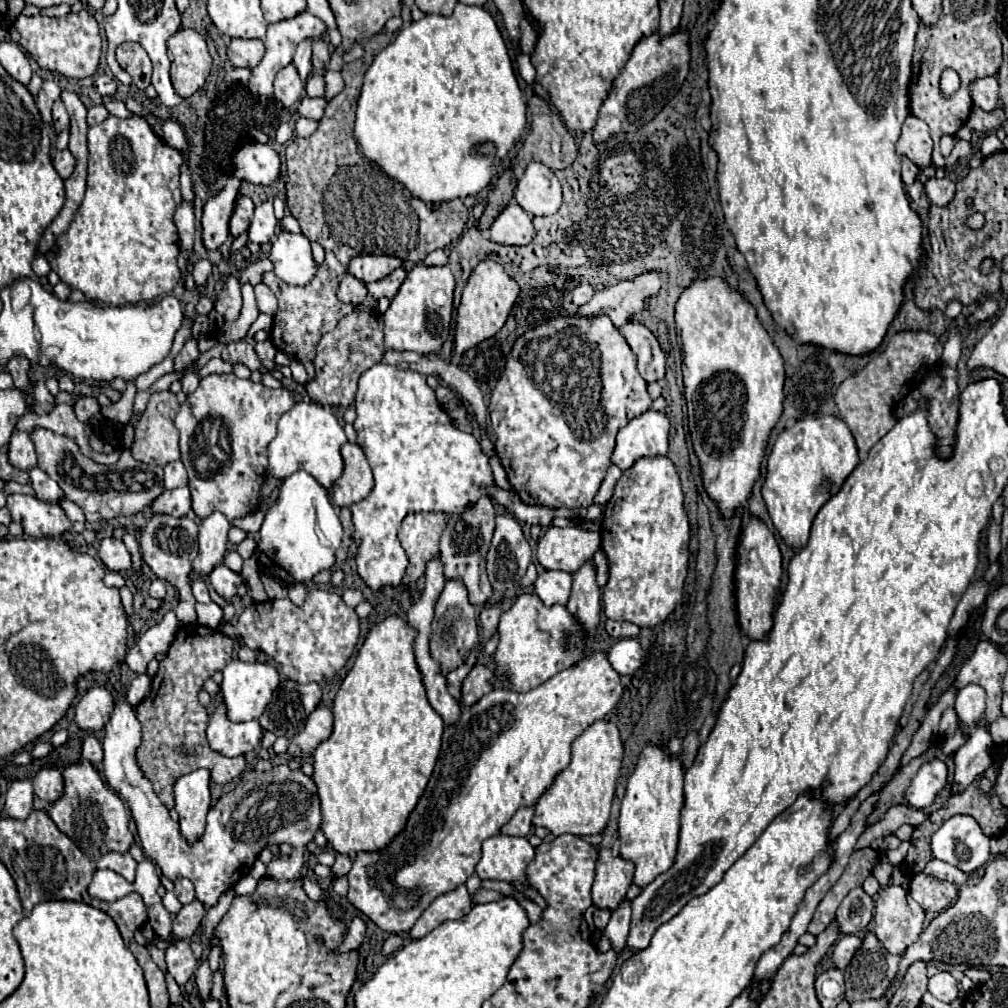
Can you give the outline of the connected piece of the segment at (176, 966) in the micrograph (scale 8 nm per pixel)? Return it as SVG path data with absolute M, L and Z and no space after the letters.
M176 940L172 946L168 946L166 964L168 964L168 972L174 976L174 980L180 986L184 986L188 982L188 978L194 974L194 970L198 968L198 960L192 954L190 942Z

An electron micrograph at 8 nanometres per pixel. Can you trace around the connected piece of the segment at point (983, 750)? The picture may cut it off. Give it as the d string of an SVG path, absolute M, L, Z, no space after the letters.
M972 726L966 732L966 742L954 754L954 784L952 790L968 788L992 764L992 736L984 726Z

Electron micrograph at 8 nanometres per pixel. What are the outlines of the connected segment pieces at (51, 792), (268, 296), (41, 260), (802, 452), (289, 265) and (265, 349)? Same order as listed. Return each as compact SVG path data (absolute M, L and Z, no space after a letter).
M58 768L40 770L32 778L32 784L34 784L34 794L40 800L54 802L54 800L58 800L58 796L62 796L62 774Z
M256 284L254 286L254 292L256 292L256 302L258 302L258 310L262 314L268 314L268 316L274 316L278 306L276 306L276 296L270 292L270 288L266 284Z
M36 252L36 254L34 254L34 260L32 260L32 270L34 270L34 274L36 274L38 278L46 276L46 274L51 271L51 266L48 266L48 260L46 260L40 252Z
M808 416L780 432L768 456L768 474L762 486L762 496L776 530L788 546L806 546L818 510L840 492L858 462L852 430L838 416Z
M278 232L272 242L270 260L274 264L274 274L290 286L304 286L312 280L316 266L312 260L310 240L304 234Z
M270 340L256 342L254 350L256 350L256 356L260 358L262 366L264 366L268 372L274 372L274 366L276 366L276 362L274 362L274 354L276 354L276 348L274 348L274 344L272 344Z

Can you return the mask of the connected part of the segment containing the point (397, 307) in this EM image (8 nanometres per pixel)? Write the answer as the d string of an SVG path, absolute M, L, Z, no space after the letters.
M416 264L398 294L392 298L390 308L384 314L384 342L392 350L412 350L418 354L436 354L450 332L452 320L452 294L454 276L448 266Z

